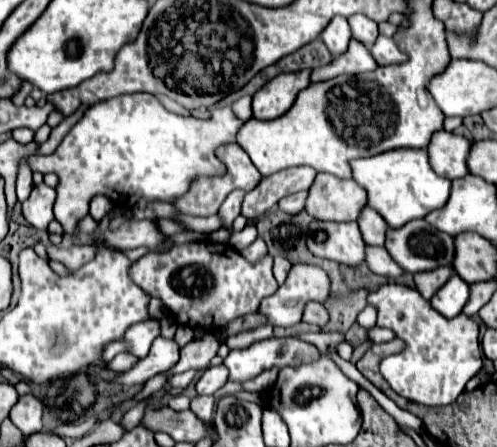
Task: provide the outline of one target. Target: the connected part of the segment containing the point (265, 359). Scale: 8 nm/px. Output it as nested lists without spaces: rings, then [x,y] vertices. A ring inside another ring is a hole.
[[[296,337],[286,339],[266,339],[252,343],[246,349],[234,349],[224,359],[226,369],[230,371],[230,381],[244,383],[258,377],[262,371],[270,367],[286,367],[286,365],[302,365],[310,363],[318,357],[318,349]]]

